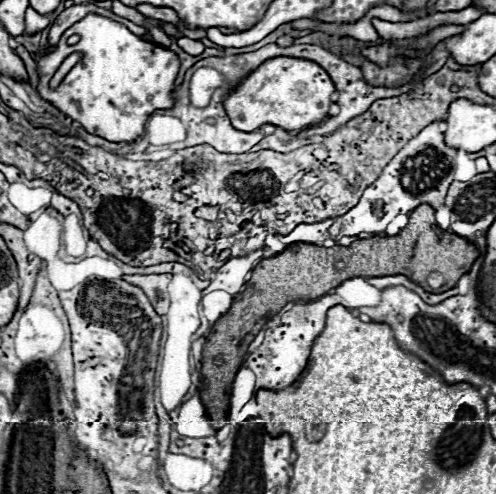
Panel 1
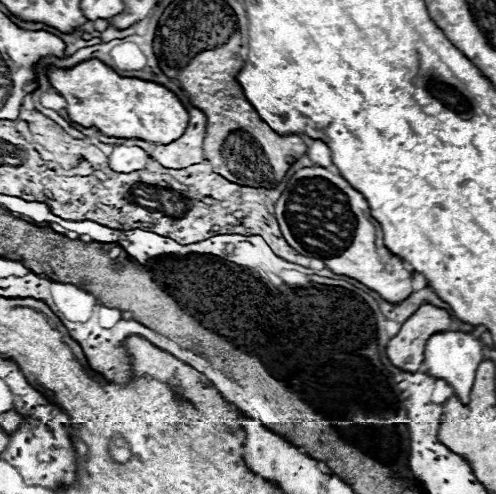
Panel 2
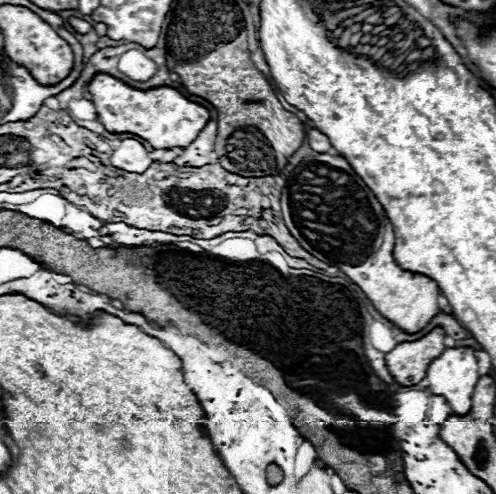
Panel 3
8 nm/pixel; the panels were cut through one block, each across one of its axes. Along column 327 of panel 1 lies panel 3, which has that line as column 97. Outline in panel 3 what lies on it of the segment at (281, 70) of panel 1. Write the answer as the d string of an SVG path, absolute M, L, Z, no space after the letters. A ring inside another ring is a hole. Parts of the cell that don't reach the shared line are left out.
M98 72L86 84L86 92L90 94L90 102L96 108L98 122L110 134L130 132L148 140L154 148L174 148L174 146L184 148L192 144L210 118L210 112L204 106L186 100L178 90L170 86L138 90L110 74Z

